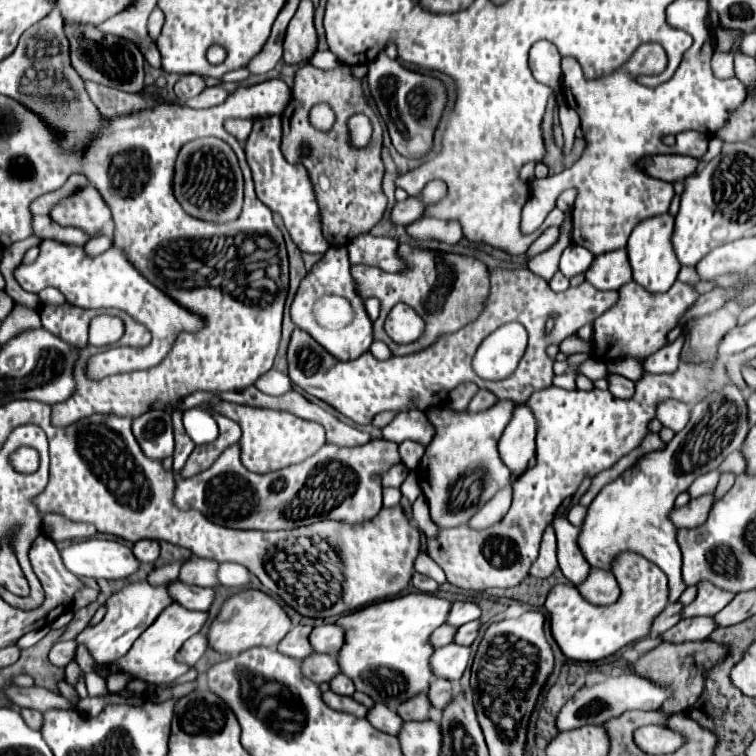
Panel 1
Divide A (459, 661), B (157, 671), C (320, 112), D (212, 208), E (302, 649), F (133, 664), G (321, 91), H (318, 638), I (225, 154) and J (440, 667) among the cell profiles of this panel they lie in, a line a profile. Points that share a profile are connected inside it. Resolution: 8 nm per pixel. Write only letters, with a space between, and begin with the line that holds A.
A J
B F
C
D I
E
G
H

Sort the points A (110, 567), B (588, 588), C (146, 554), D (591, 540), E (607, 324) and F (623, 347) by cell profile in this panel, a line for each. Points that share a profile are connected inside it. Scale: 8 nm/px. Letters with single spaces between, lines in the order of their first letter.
A
B
C
D
E F

